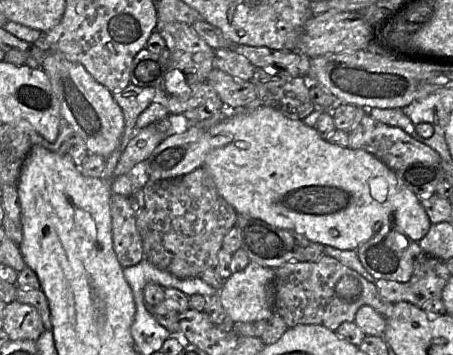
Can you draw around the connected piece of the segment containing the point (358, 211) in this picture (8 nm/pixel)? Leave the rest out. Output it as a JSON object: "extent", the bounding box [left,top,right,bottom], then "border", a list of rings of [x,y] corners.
{"extent":[203,104,432,250],"border":[[[255,104],[251,108],[244,110],[229,110],[228,116],[223,121],[208,129],[213,136],[212,144],[215,148],[206,156],[203,167],[212,176],[219,194],[236,210],[238,215],[243,214],[263,220],[277,228],[301,234],[312,242],[318,242],[324,246],[328,245],[341,250],[356,250],[359,245],[365,243],[374,235],[387,234],[390,230],[402,232],[410,239],[418,242],[427,234],[432,225],[419,198],[398,180],[394,170],[365,150],[352,149],[330,143],[323,139],[314,127],[308,126],[301,119],[285,112]]]}

